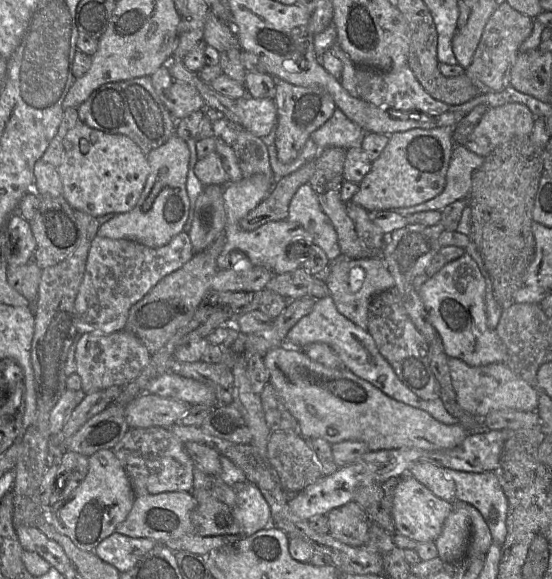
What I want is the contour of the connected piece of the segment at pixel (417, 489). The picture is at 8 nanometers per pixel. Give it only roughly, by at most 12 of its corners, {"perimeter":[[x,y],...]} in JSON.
{"perimeter":[[413,476],[393,492],[396,531],[435,541],[453,503]]}

